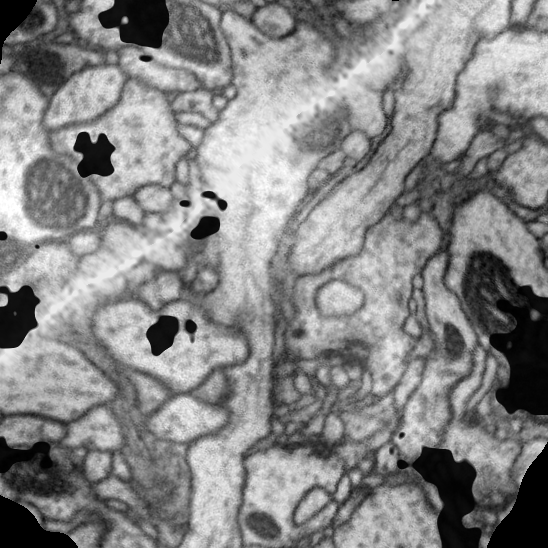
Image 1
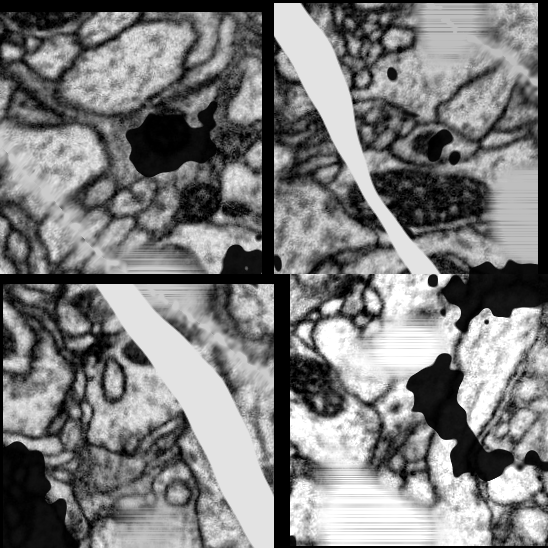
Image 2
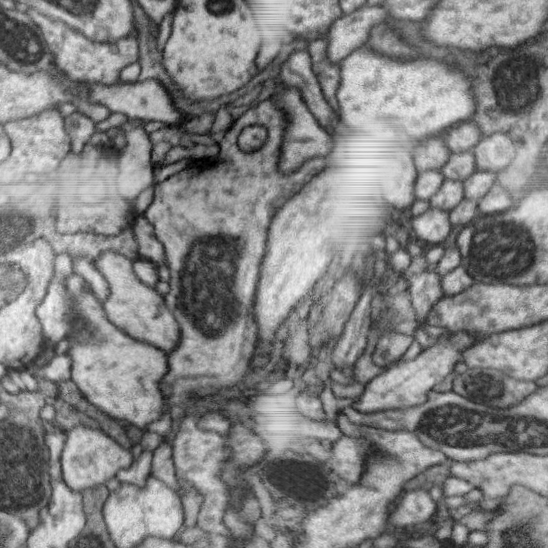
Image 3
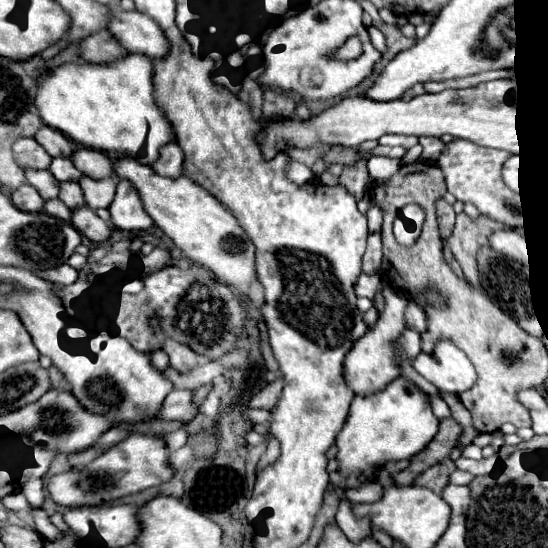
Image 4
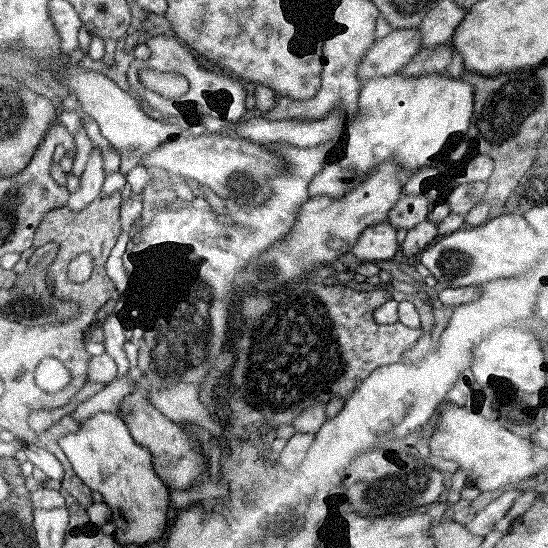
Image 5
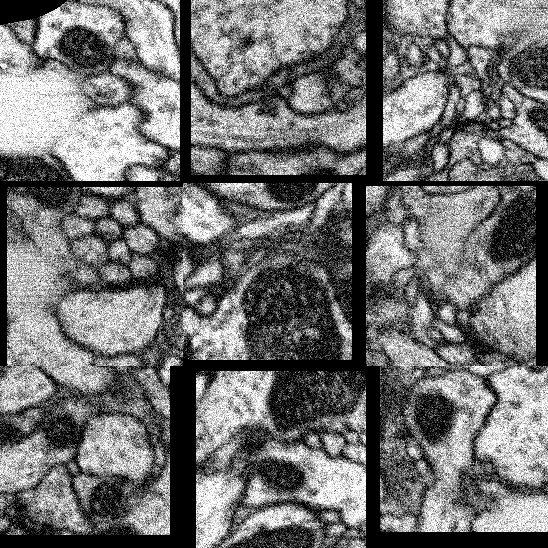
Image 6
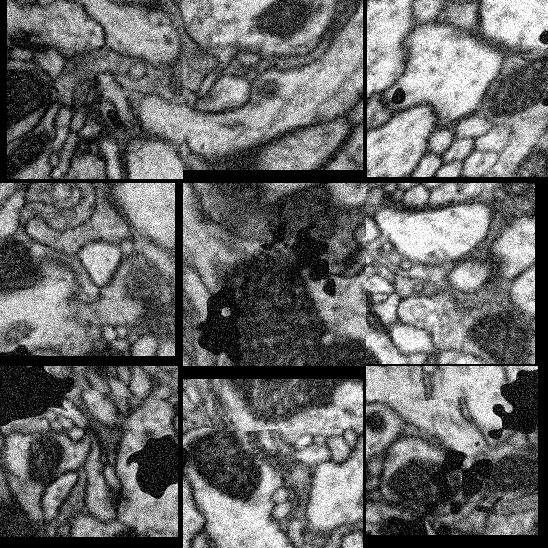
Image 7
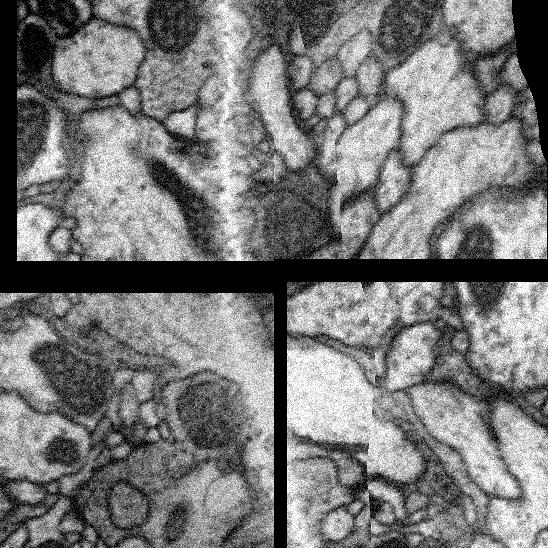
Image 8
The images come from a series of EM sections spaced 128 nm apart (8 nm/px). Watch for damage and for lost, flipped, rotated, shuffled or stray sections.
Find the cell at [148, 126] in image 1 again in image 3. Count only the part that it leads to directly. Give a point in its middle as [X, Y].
[486, 308]

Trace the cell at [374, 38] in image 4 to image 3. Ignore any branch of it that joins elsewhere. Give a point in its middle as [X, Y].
[164, 31]

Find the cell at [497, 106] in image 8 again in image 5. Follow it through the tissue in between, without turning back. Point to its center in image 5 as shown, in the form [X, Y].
[393, 53]

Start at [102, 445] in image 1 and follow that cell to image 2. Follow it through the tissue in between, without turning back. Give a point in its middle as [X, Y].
[54, 57]

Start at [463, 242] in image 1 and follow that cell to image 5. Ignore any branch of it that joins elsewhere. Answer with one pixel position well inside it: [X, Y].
[107, 457]

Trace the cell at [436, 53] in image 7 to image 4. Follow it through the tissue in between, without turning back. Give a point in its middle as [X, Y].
[112, 107]

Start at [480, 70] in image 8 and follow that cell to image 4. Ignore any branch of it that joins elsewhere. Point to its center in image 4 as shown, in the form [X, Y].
[99, 47]

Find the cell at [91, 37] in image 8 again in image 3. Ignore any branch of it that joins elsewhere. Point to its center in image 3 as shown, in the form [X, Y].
[523, 355]

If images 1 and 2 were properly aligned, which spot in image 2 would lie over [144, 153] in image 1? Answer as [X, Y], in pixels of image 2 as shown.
[409, 72]

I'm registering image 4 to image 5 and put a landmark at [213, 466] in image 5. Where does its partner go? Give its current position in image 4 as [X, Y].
[274, 420]

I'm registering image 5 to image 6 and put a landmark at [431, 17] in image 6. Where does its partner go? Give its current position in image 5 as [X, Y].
[100, 32]

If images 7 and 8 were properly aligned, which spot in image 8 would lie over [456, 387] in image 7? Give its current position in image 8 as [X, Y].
[108, 67]

